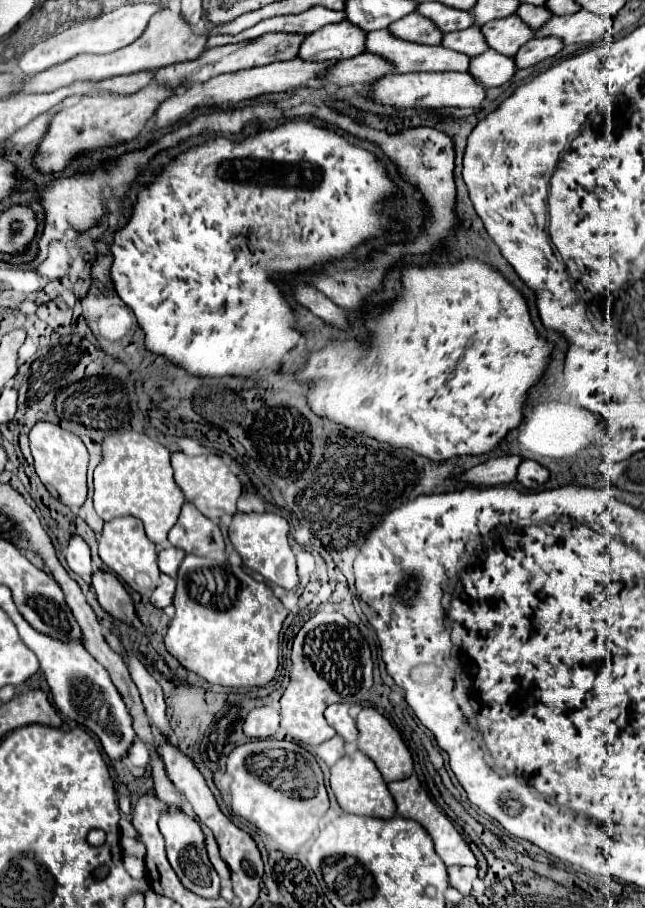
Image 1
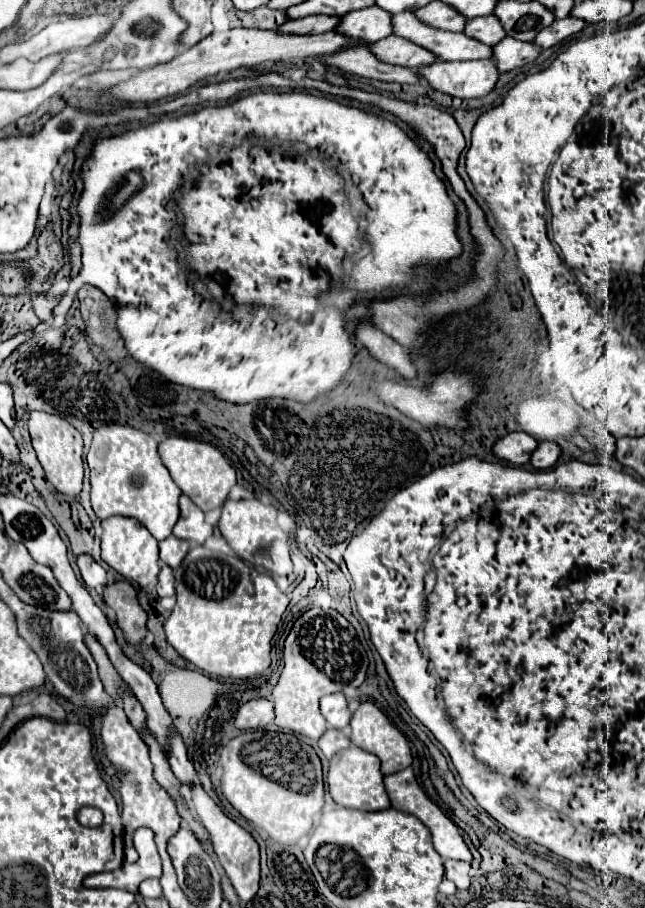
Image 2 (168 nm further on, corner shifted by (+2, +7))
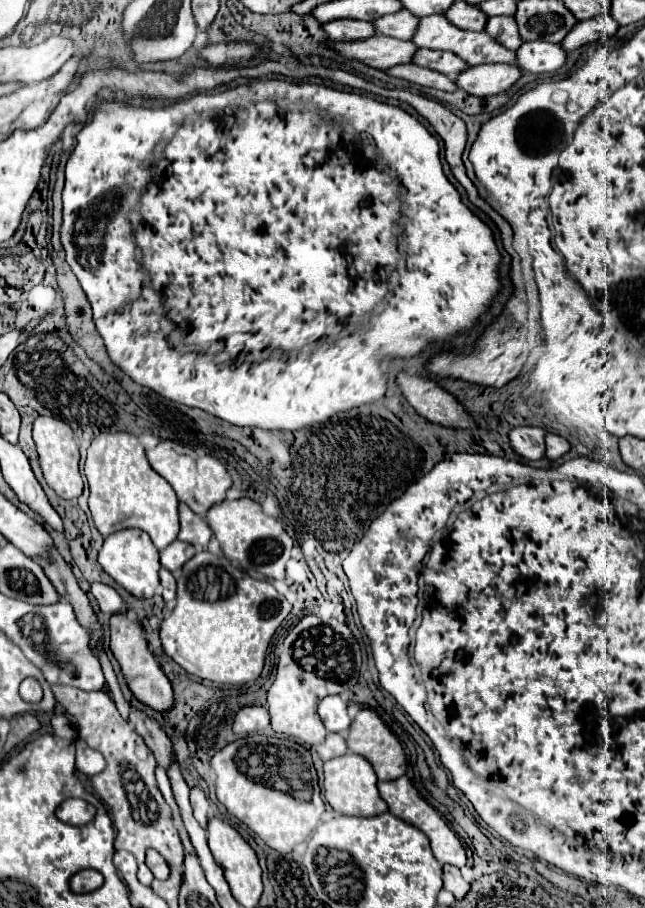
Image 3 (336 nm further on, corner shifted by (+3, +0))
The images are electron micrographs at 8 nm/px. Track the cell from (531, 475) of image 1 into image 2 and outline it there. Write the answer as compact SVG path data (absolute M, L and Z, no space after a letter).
M541 443L533 453L531 453L531 467L533 469L549 469L555 465L557 457L559 457L559 445L557 443Z

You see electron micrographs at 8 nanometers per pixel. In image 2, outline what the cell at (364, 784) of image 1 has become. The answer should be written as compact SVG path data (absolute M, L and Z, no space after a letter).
M349 747L349 749L335 753L335 757L331 759L331 765L329 765L327 785L329 785L331 797L339 805L363 811L381 811L391 807L385 787L383 787L383 775L379 771L379 759L363 749Z

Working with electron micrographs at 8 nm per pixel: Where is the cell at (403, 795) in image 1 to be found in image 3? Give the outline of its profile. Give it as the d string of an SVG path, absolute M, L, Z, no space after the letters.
M402 776L402 778L398 778L398 780L392 780L392 782L378 782L378 790L380 790L380 796L384 798L384 802L388 804L388 810L390 810L396 818L400 818L400 820L404 820L404 822L416 826L418 830L422 830L422 832L430 838L430 846L432 846L434 858L436 858L440 864L454 864L454 866L458 866L458 868L466 866L466 852L464 852L460 840L458 840L456 834L446 826L446 822L440 818L440 814L438 814L426 800L422 800L422 798L418 796L416 788L410 784L410 780L408 780L406 776Z

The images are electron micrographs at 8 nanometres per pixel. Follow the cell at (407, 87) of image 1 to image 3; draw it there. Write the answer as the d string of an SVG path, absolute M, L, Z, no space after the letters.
M480 64L464 70L456 82L468 94L494 96L506 92L520 76L522 70L516 64Z

